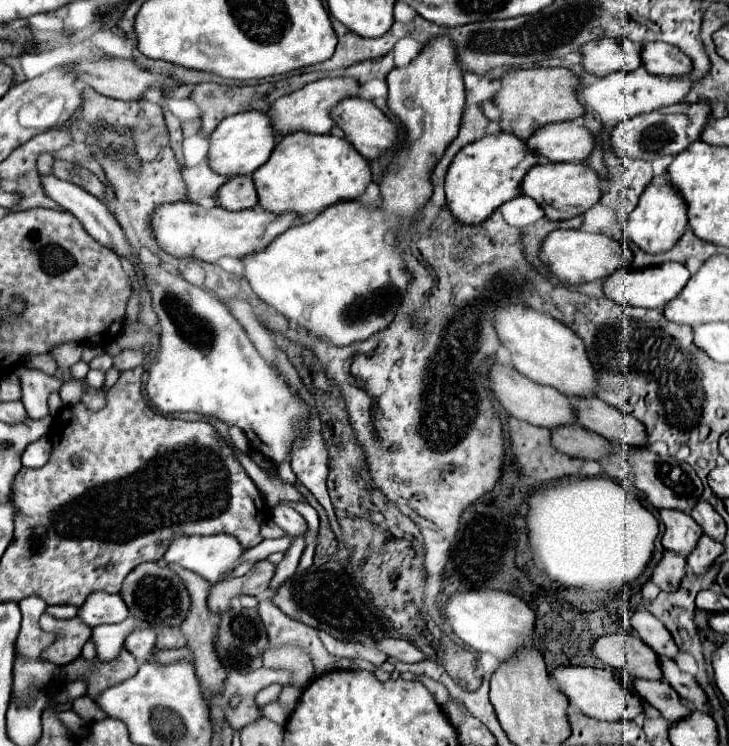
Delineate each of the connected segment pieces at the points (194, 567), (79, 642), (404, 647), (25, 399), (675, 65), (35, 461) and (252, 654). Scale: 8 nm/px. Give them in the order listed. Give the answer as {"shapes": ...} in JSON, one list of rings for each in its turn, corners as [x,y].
{"shapes":[[[[214,534],[214,536],[180,536],[178,540],[174,540],[164,556],[166,562],[174,562],[180,564],[182,568],[188,568],[196,574],[200,574],[202,578],[206,578],[208,582],[216,584],[224,578],[228,578],[232,574],[232,570],[240,564],[242,554],[246,552],[246,548],[238,542],[238,538],[230,536],[230,534]]],[[[44,613],[39,620],[41,628],[56,636],[54,643],[44,650],[42,659],[64,666],[80,656],[82,646],[88,642],[92,629],[78,618],[56,620]]],[[[386,638],[378,642],[378,648],[382,652],[386,652],[390,658],[396,658],[400,662],[422,662],[426,660],[426,656],[422,654],[420,648],[416,648],[412,642],[408,640],[400,640],[400,638]]],[[[18,370],[22,382],[22,404],[32,420],[42,420],[50,414],[48,394],[64,384],[62,378],[48,376],[40,370]]],[[[646,42],[642,62],[644,68],[656,76],[684,76],[694,68],[692,60],[680,48],[666,42]]],[[[42,436],[40,440],[32,442],[24,450],[24,454],[22,454],[22,466],[26,466],[26,468],[42,468],[48,462],[50,452],[52,452],[52,444],[50,444],[50,440],[46,436]]],[[[230,608],[220,614],[220,628],[214,640],[214,650],[228,670],[252,672],[262,666],[262,652],[268,646],[266,628],[256,612],[256,608]]]]}

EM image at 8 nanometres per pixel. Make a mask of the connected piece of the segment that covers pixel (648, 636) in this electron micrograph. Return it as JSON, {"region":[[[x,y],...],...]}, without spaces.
{"region":[[[638,610],[634,616],[632,616],[632,620],[630,620],[630,626],[638,632],[638,636],[646,642],[646,644],[650,644],[650,648],[654,648],[654,652],[658,652],[660,656],[666,656],[666,658],[676,658],[678,656],[678,652],[680,652],[680,648],[678,648],[678,644],[674,642],[674,638],[670,636],[670,632],[668,632],[668,628],[660,622],[660,620],[656,620],[654,616],[650,616],[650,612],[648,610]]]}

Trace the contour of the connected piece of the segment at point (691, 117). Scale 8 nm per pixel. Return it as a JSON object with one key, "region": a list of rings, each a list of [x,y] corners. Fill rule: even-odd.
{"region":[[[680,102],[668,108],[644,112],[640,116],[634,116],[632,120],[618,123],[611,131],[612,151],[619,158],[636,158],[636,160],[656,160],[668,154],[676,156],[698,140],[710,116],[712,116],[710,104],[706,102]]]}

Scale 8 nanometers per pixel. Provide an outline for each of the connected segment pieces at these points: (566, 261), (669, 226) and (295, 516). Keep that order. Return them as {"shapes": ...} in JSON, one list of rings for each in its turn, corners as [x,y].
{"shapes":[[[[554,230],[542,244],[542,262],[554,272],[564,284],[584,284],[592,280],[604,280],[622,266],[632,262],[632,254],[612,236],[590,234],[584,230]]],[[[662,172],[648,182],[648,186],[644,188],[644,192],[638,200],[638,206],[628,216],[626,236],[642,250],[646,250],[650,254],[658,254],[658,252],[670,250],[676,244],[676,240],[684,234],[686,224],[688,224],[686,202],[680,196],[680,192],[672,186],[668,172]]],[[[278,504],[274,510],[272,510],[272,520],[284,528],[290,536],[300,536],[306,532],[306,522],[304,518],[294,510],[290,508],[288,504]]]]}

